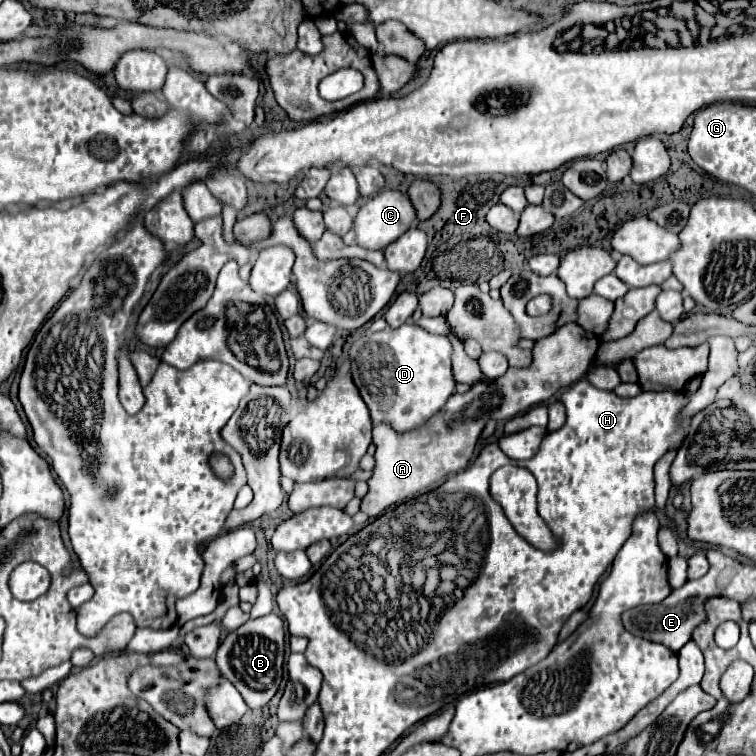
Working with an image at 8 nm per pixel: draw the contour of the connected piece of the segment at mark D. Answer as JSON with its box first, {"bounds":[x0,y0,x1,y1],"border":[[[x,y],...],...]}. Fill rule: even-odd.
{"bounds":[349,323,455,431],"border":[[[415,323],[397,329],[387,327],[355,341],[349,349],[351,377],[371,411],[373,423],[391,421],[397,431],[409,431],[433,417],[455,389],[451,353],[453,345],[447,335],[431,335]]]}

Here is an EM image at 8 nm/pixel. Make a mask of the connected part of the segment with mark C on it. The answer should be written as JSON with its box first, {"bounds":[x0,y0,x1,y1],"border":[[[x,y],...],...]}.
{"bounds":[353,191,415,251],"border":[[[383,191],[369,199],[357,213],[353,221],[353,231],[355,231],[355,243],[363,249],[371,251],[383,251],[389,243],[397,241],[411,225],[415,223],[415,209],[405,193],[399,191]]]}

